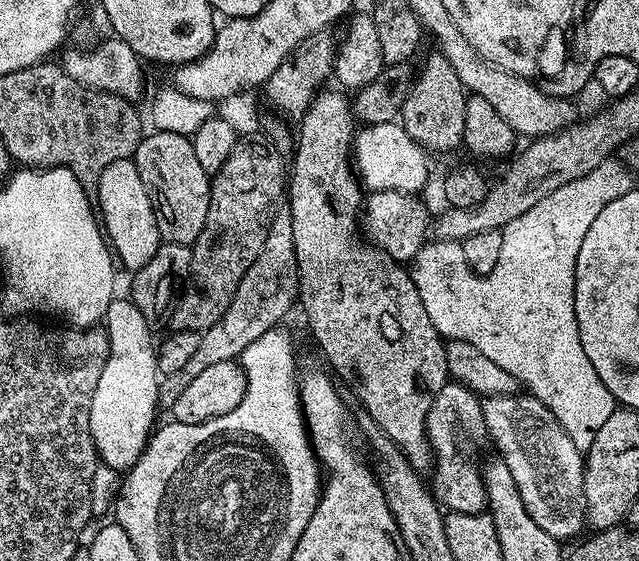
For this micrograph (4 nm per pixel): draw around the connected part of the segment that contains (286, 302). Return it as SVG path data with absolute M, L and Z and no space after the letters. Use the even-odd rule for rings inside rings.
M280 214L269 230L269 238L265 238L265 246L261 254L245 270L237 290L233 294L233 302L229 302L229 310L203 331L201 346L193 354L193 359L181 366L181 370L173 370L162 377L159 385L159 402L164 409L171 409L181 398L181 394L209 366L216 362L238 361L243 352L261 338L271 328L278 328L284 323L287 311L296 307L299 294L299 265L295 261L295 234L290 215Z

